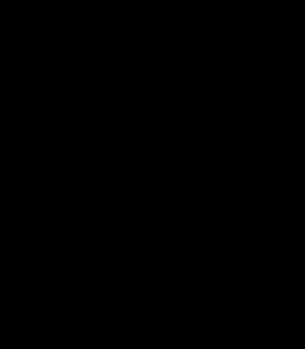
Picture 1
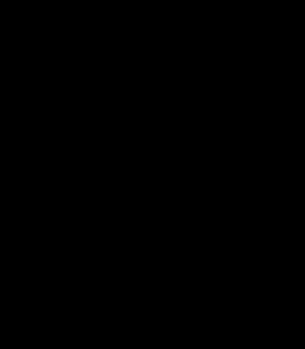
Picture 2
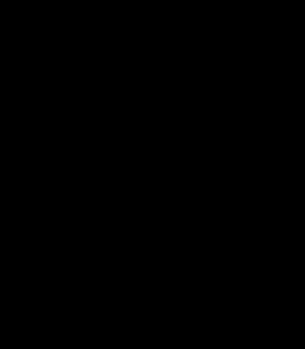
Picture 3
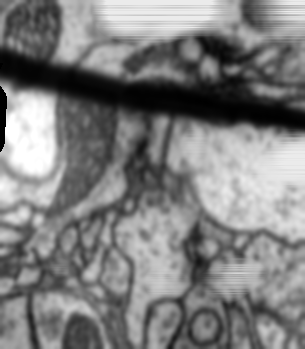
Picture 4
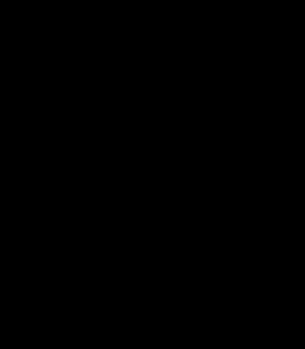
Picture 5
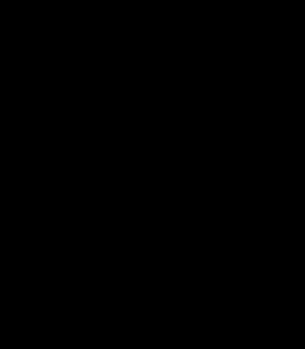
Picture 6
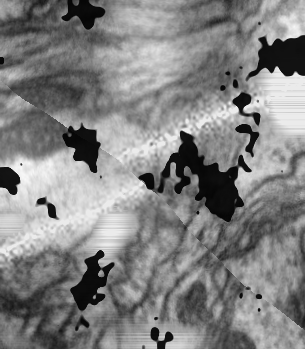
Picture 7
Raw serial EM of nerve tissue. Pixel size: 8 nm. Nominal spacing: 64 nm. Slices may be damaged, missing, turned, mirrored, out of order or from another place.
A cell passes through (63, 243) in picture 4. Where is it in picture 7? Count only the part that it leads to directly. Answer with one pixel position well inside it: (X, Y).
(211, 237)

